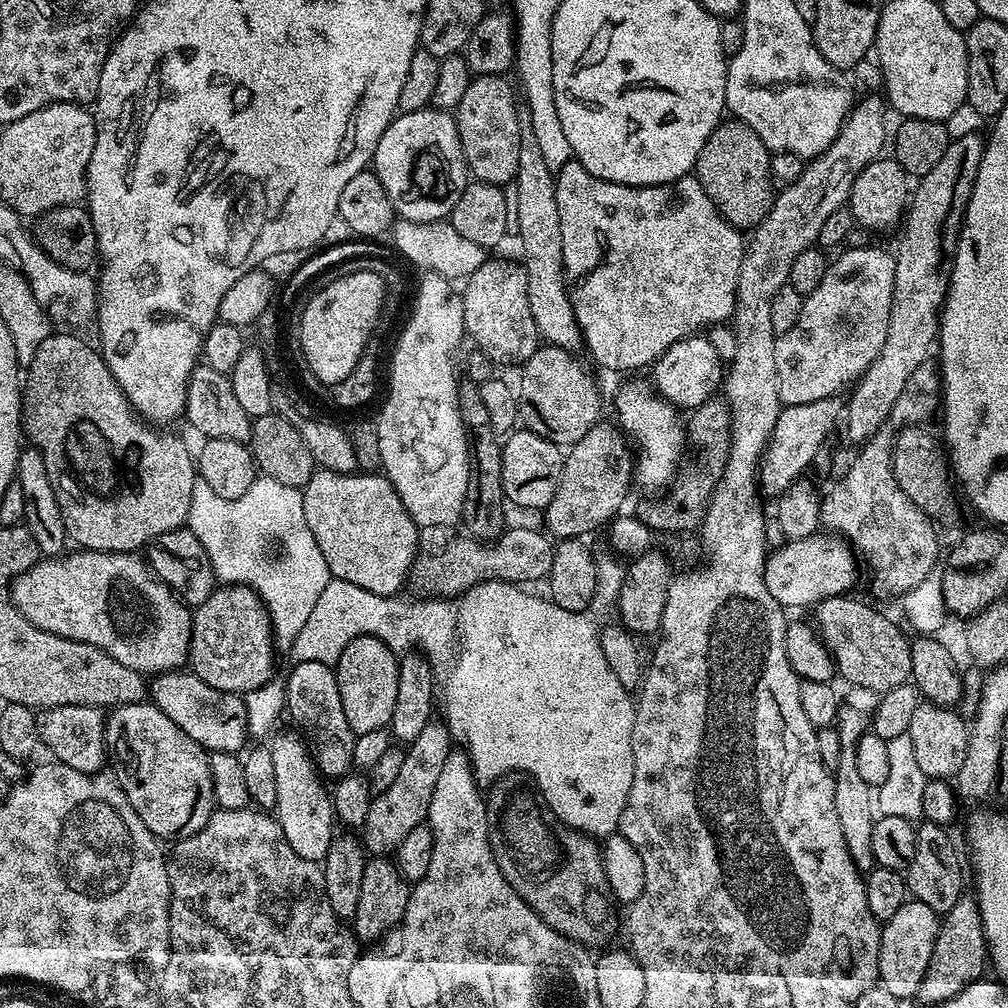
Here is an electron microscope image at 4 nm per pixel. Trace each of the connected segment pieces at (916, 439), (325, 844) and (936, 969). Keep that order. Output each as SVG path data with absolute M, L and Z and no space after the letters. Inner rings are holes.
M905 426L895 433L892 442L892 473L894 482L933 521L941 525L952 524L956 520L956 504L952 501L952 492L948 489L950 468L946 463L946 452L941 441L928 433L924 426Z
M287 727L277 729L268 742L277 779L278 802L274 812L283 828L284 840L291 849L299 857L320 862L334 839L332 826L335 826L336 819L332 812L332 799L329 789L324 786L323 777L316 769L307 741L295 727Z
M961 896L960 901L950 911L943 913L928 972L916 991L917 1001L936 1006L943 1005L945 1000L953 1000L968 985L975 984L985 975L984 964L986 968L989 963L988 943L984 941L980 905L973 897L971 900L970 896Z

